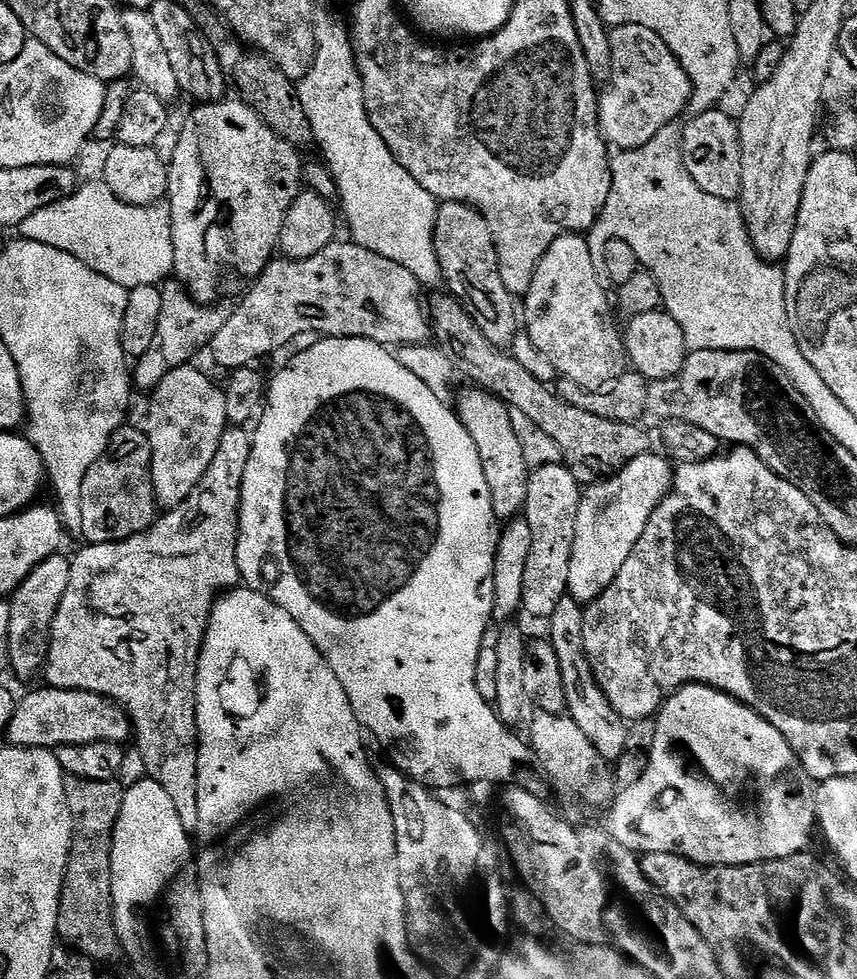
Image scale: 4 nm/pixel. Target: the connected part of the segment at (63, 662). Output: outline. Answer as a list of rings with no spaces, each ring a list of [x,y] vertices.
[[[229,426],[222,434],[222,442],[218,442],[218,450],[214,453],[214,462],[210,462],[210,470],[202,474],[202,482],[177,508],[169,508],[145,532],[134,534],[122,542],[109,544],[88,544],[77,556],[71,557],[70,586],[66,586],[66,594],[62,594],[62,602],[58,606],[58,614],[54,614],[52,636],[48,640],[48,654],[44,657],[42,676],[51,687],[66,690],[86,690],[94,694],[109,696],[124,708],[124,712],[132,719],[134,747],[140,751],[146,761],[147,779],[158,782],[166,795],[174,801],[174,810],[178,810],[178,818],[182,818],[182,826],[186,826],[189,834],[196,832],[198,826],[198,726],[196,725],[196,663],[200,657],[200,647],[204,644],[204,635],[208,629],[208,619],[212,607],[218,597],[237,587],[241,583],[238,570],[238,538],[240,537],[240,495],[242,494],[242,478],[246,478],[246,462],[250,462],[252,437],[249,429],[244,426]]]

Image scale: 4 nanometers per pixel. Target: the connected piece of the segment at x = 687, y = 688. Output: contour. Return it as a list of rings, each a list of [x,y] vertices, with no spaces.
[[[685,684],[683,688],[677,689],[673,692],[667,700],[664,701],[664,705],[661,706],[659,712],[654,717],[654,723],[660,727],[660,737],[653,742],[652,748],[647,749],[648,765],[646,770],[642,774],[642,778],[638,778],[638,782],[634,782],[634,786],[629,788],[620,788],[617,791],[608,812],[608,824],[606,823],[606,830],[615,840],[622,842],[622,846],[626,846],[632,852],[637,854],[643,854],[649,852],[650,854],[678,854],[682,858],[686,858],[690,862],[695,864],[706,864],[709,866],[723,866],[725,864],[761,864],[767,860],[781,860],[782,858],[790,858],[796,856],[799,852],[805,851],[809,847],[808,843],[812,840],[812,832],[817,831],[818,821],[816,819],[816,794],[814,791],[813,781],[808,779],[808,775],[800,767],[800,759],[794,754],[794,750],[790,750],[790,742],[786,742],[786,738],[782,738],[782,734],[778,734],[778,730],[774,730],[774,726],[770,726],[770,722],[766,722],[766,718],[762,718],[755,712],[750,706],[743,704],[740,700],[735,700],[733,696],[728,696],[725,692],[719,692],[717,688],[710,687],[709,684]]]

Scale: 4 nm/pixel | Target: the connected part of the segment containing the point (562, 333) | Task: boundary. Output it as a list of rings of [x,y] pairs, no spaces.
[[[565,234],[552,243],[534,274],[534,282],[530,282],[530,290],[522,298],[522,328],[535,346],[550,358],[563,379],[597,388],[606,386],[606,382],[614,382],[614,378],[626,371],[629,362],[624,350],[624,338],[621,329],[616,329],[616,320],[612,317],[612,308],[604,293],[606,284],[592,251],[593,245],[580,234]]]

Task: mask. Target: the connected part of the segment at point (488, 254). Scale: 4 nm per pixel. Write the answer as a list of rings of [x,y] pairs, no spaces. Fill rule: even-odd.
[[[443,201],[436,210],[434,250],[442,266],[447,291],[463,304],[465,310],[471,314],[476,325],[482,330],[482,334],[486,334],[486,338],[495,348],[507,349],[518,333],[518,304],[502,282],[502,274],[498,270],[498,254],[486,218],[482,218],[482,214],[469,204]]]

